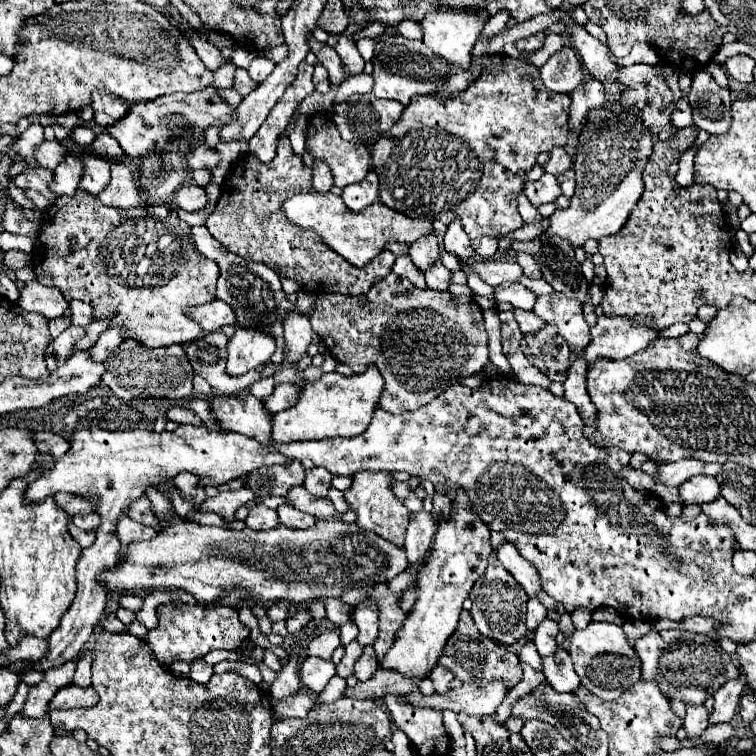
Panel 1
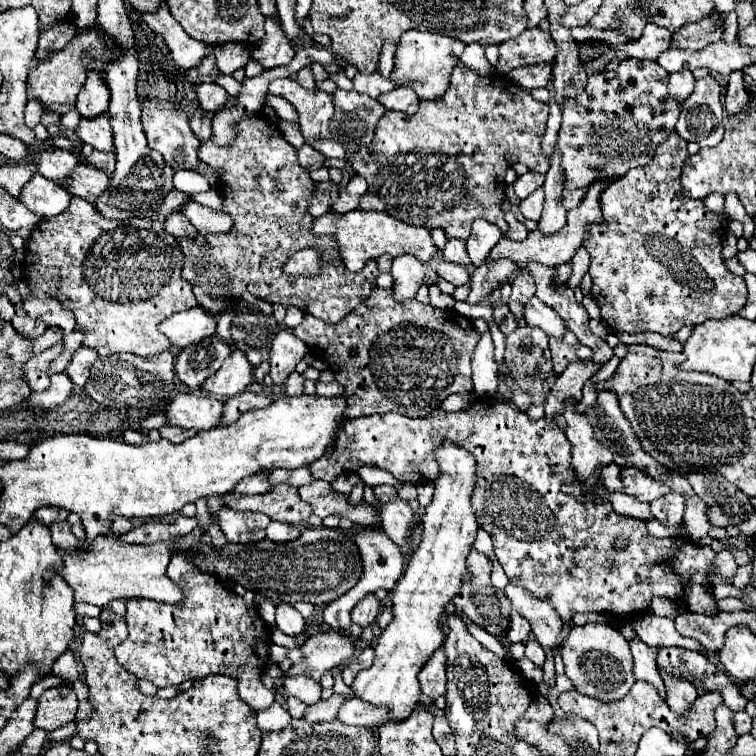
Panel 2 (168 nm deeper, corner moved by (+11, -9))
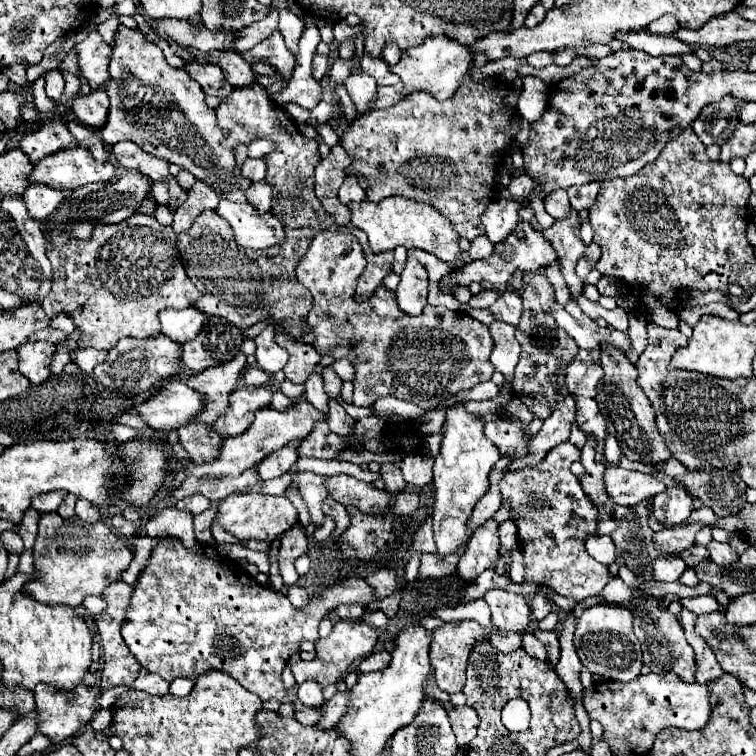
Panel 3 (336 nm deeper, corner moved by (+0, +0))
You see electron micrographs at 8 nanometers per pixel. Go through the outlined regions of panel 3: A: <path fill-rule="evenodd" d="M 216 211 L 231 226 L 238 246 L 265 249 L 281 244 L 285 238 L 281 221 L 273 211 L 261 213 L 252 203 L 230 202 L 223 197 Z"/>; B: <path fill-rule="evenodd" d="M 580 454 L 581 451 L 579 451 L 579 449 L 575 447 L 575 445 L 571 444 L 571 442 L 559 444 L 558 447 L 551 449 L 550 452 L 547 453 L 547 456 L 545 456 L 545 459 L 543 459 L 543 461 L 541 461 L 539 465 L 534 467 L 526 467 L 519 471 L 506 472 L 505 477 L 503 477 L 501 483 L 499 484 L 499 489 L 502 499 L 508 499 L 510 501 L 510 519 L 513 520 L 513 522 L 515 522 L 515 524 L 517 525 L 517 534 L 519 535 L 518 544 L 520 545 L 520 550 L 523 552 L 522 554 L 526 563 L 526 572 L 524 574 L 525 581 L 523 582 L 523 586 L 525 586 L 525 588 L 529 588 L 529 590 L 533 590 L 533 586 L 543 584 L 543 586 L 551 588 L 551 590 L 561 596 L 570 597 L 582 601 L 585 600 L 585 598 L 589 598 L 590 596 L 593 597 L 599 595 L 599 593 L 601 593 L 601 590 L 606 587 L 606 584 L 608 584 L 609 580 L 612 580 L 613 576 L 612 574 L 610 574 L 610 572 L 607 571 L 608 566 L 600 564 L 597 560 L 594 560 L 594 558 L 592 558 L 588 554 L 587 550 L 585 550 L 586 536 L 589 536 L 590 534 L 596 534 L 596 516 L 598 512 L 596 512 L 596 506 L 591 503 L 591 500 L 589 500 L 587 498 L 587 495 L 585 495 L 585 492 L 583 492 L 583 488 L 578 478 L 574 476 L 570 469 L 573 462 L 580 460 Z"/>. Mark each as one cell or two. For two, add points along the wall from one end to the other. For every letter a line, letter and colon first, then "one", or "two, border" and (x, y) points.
A: one
B: one

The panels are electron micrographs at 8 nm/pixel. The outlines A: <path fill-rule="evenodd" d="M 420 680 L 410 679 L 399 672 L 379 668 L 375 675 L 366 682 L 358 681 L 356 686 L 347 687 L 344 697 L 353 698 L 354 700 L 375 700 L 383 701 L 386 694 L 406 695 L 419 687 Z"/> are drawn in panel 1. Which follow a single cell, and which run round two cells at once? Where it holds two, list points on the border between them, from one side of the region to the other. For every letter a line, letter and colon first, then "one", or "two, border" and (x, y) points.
A: one

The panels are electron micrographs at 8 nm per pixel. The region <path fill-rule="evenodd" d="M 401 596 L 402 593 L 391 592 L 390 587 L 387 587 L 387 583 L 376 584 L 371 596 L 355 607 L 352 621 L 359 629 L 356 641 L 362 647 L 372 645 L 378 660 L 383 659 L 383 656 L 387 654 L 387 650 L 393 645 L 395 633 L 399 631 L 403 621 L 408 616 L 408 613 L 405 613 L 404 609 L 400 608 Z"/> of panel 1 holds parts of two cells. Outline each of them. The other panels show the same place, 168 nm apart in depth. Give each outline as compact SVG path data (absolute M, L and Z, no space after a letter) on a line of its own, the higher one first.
M387 583L374 585L372 600L378 605L379 633L376 642L372 644L378 660L383 659L387 650L393 645L395 633L399 631L408 613L400 608L402 593L393 593Z
M369 597L367 600L357 604L352 621L359 629L356 641L362 647L372 645L376 642L379 633L378 605Z

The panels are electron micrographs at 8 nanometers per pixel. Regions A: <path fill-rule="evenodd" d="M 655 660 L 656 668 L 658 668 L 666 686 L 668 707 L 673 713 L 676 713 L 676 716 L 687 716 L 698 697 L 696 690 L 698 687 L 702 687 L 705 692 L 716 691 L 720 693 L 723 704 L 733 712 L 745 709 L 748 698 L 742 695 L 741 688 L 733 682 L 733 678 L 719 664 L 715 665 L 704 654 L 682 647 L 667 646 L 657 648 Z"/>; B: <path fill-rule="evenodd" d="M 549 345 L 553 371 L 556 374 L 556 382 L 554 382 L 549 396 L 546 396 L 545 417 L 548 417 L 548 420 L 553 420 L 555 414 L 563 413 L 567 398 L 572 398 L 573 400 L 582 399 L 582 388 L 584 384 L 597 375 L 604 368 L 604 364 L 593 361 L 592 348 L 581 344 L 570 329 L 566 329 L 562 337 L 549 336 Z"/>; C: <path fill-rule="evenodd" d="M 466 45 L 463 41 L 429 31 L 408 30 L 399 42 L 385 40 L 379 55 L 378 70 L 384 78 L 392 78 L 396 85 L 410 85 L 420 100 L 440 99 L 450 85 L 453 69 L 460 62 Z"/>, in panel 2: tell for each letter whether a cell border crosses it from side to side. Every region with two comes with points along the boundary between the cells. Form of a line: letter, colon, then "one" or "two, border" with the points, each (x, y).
A: two, border (661, 674), (664, 671), (672, 676), (683, 678), (696, 688)
B: two, border (591, 359), (572, 360), (556, 376)
C: two, border (397, 42), (394, 65), (390, 76)

